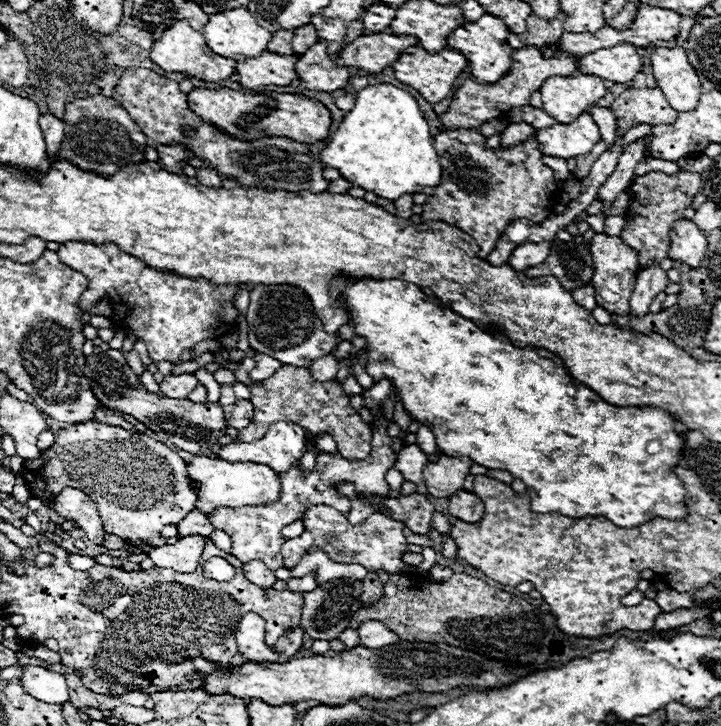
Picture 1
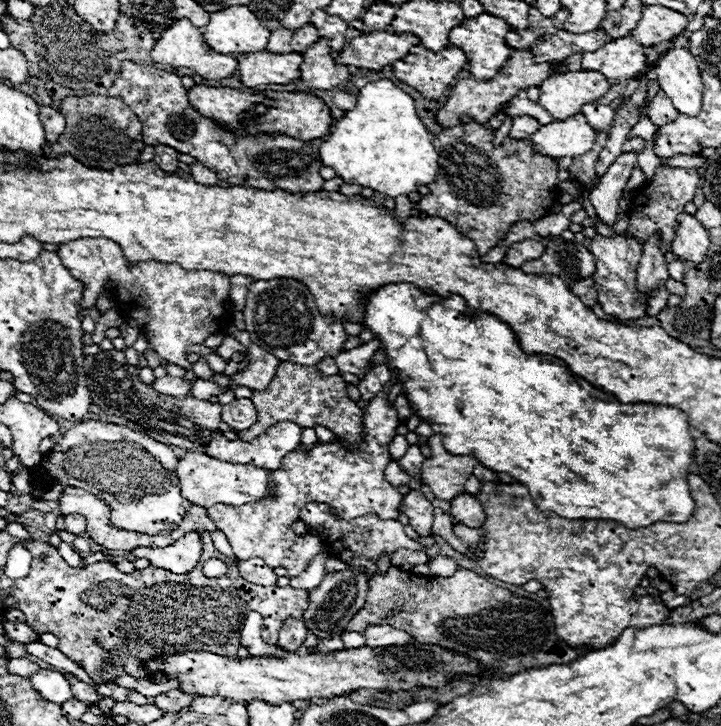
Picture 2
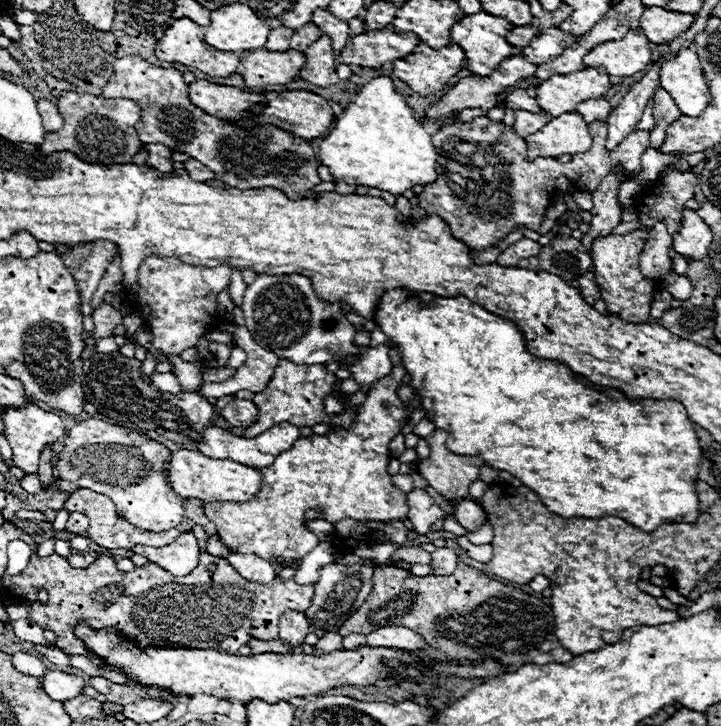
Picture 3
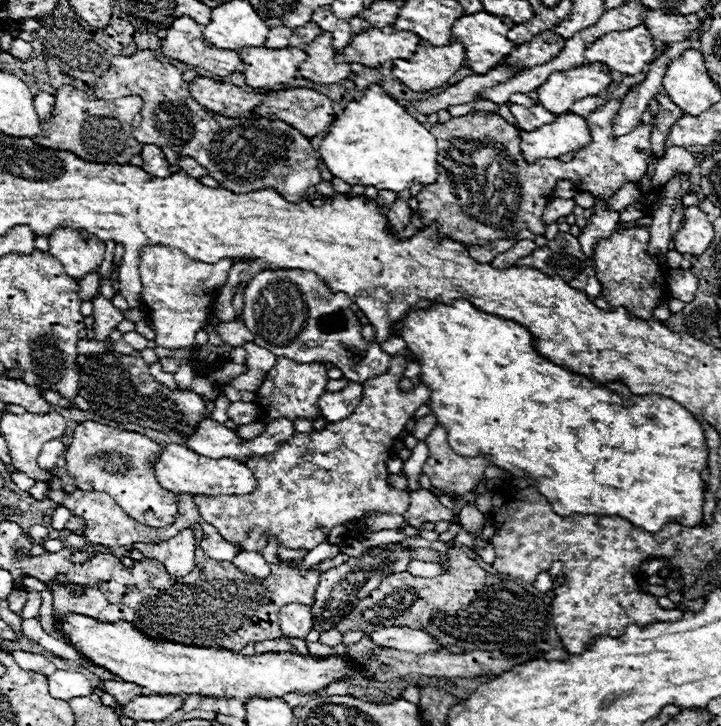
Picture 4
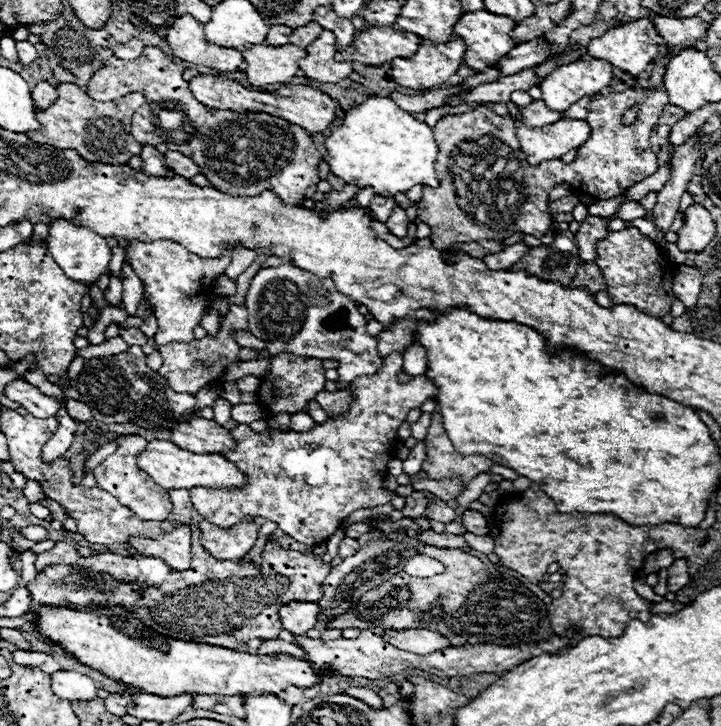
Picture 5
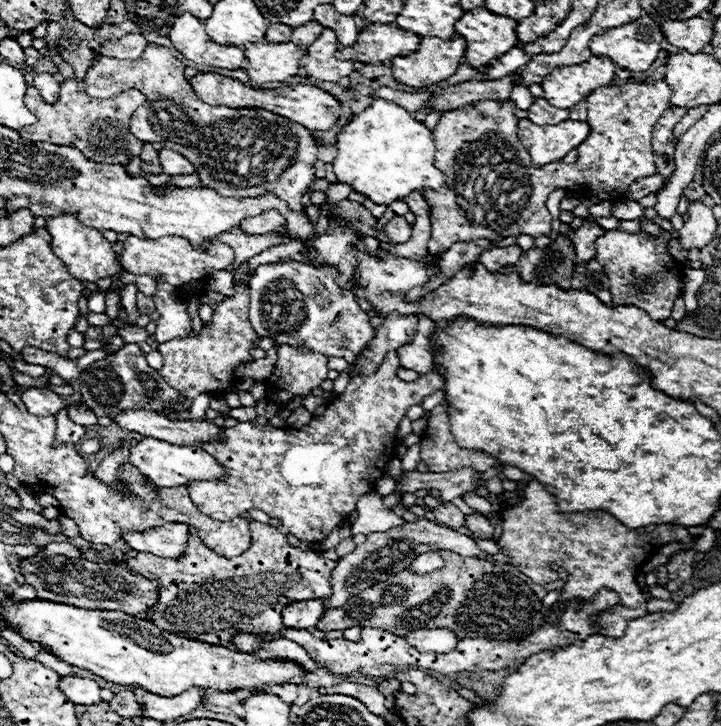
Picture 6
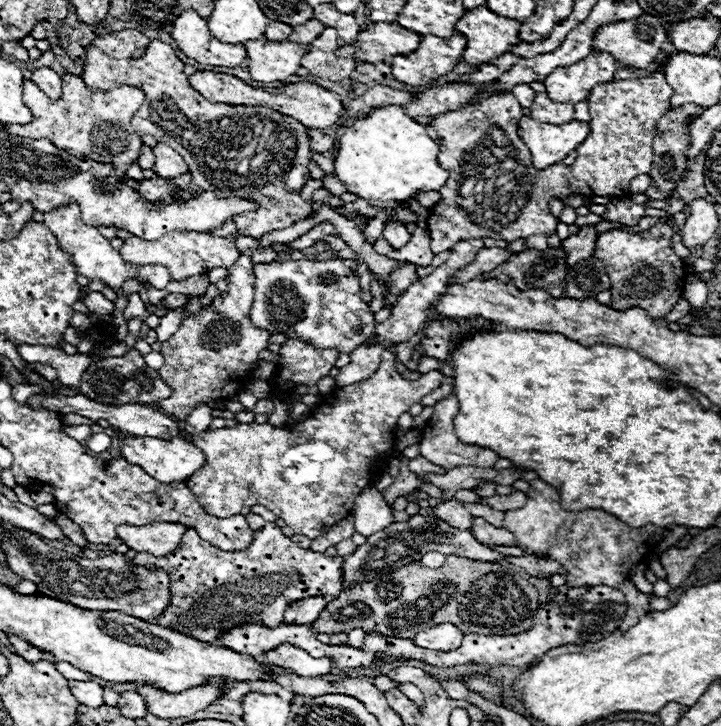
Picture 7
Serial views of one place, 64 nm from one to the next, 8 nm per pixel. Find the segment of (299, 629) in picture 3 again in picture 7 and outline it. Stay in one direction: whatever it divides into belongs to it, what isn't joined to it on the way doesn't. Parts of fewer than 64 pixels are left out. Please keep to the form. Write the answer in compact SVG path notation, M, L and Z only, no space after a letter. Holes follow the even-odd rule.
M310 596L308 600L296 600L296 604L288 606L288 610L284 614L284 622L310 626L312 620L316 620L316 616L324 610L326 604L328 604L328 600L324 596Z

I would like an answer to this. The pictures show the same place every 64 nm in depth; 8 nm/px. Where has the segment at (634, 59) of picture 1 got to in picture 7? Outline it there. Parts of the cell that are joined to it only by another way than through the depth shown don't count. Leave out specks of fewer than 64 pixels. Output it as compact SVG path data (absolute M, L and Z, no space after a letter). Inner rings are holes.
M642 14L642 16L634 18L634 20L620 20L620 22L606 24L604 28L600 28L594 34L592 48L594 50L600 50L600 52L612 54L624 66L630 66L630 68L646 68L660 54L660 48L662 48L662 42L664 40L668 40L668 32L666 32L664 24L658 18L650 16L650 14Z

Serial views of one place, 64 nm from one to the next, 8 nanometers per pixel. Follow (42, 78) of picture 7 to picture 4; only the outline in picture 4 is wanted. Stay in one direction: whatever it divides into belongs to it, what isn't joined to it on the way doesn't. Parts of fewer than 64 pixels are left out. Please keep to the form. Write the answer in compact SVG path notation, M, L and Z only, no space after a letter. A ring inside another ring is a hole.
M38 92L34 96L34 104L36 104L36 112L40 118L48 118L52 116L52 108L54 108L54 102L56 102L56 96L50 94L50 92Z

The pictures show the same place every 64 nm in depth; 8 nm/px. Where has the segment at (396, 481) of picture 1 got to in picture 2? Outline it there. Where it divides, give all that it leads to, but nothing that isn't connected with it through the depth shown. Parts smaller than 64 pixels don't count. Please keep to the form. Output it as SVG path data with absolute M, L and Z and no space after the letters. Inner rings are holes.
M392 460L388 466L386 466L386 480L392 484L392 486L402 486L402 484L408 484L410 482L410 476L406 472L402 472L402 468L398 466L396 460Z

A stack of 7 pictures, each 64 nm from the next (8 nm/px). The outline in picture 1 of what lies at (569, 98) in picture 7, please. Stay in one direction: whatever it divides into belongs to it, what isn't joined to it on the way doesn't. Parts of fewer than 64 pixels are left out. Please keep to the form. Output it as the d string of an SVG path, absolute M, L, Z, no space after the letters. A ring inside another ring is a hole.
M576 72L572 76L550 76L544 80L540 94L542 110L556 122L568 124L606 94L606 84L600 76Z

